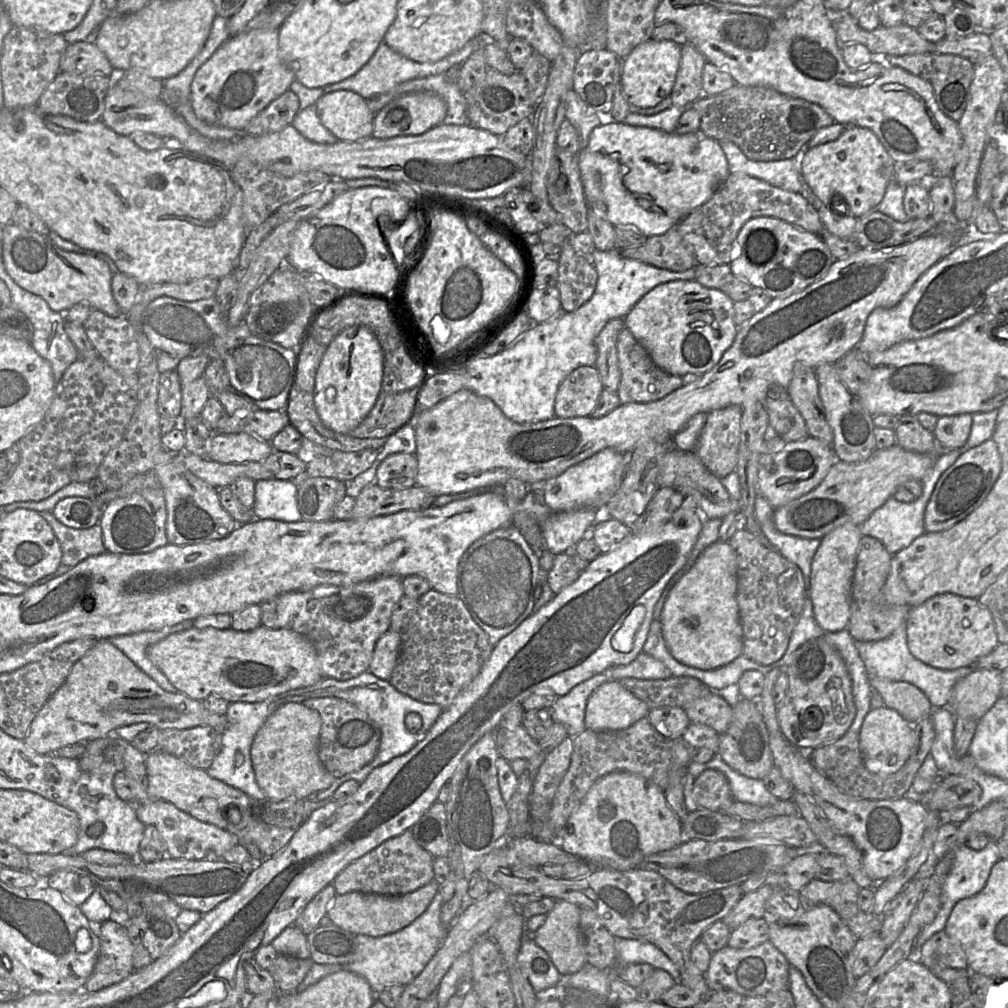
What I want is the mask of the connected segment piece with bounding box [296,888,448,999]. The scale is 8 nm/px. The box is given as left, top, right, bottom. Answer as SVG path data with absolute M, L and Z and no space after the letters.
M439 888L427 909L412 923L397 932L378 937L356 935L357 953L355 961L342 965L313 963L296 991L302 992L325 976L341 970L364 977L374 991L375 999L377 994L387 986L406 986L410 984L427 966L448 932L448 929L443 926L440 917L442 899L443 896Z

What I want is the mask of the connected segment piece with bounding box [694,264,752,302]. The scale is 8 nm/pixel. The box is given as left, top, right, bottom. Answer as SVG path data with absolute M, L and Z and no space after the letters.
M729 264L718 266L697 265L694 280L706 288L722 291L733 302L748 299L752 289L749 283L732 273Z

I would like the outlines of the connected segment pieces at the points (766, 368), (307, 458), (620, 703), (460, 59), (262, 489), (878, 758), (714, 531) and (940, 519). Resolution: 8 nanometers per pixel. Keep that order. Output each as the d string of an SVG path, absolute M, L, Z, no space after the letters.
M935 229L930 234L896 247L860 248L845 259L835 260L821 280L788 297L772 299L766 308L738 327L733 344L724 352L719 362L701 375L698 381L682 386L654 402L621 404L600 418L555 416L547 421L519 424L507 418L489 398L469 389L459 390L432 408L415 413L411 419L415 430L415 457L418 462L416 485L437 497L504 484L510 478L532 484L557 477L569 467L606 448L629 454L640 440L668 443L698 413L707 414L730 405L743 408L754 402L763 404L770 385L788 388L795 366L804 365L815 369L824 363L834 364L855 349L862 339L869 315L876 308L895 307L923 273L957 246L957 233L961 232Z
M303 437L296 456L305 464L305 476L328 477L345 482L369 469L378 453L378 449L354 452L333 450Z
M607 681L588 699L585 727L594 731L625 729L648 715L650 708L620 681Z
M481 34L467 42L460 50L444 59L433 63L418 63L392 50L384 41L381 42L373 57L353 76L323 87L326 93L349 90L362 96L365 100L390 92L397 85L417 78L425 78L446 73L455 65L462 65L469 56L483 45Z
M275 478L255 481L253 512L259 520L302 521L297 503L298 481Z
M871 709L862 724L859 741L867 770L880 776L890 775L898 772L909 759L915 743L914 727L894 709Z
M720 518L703 519L698 539L689 555L685 566L671 578L654 607L654 619L660 620L665 600L672 587L693 566L701 552L709 545L719 540L719 528L722 524L722 520L723 519Z
M992 438L978 446L963 449L958 459L940 476L924 512L925 532L940 532L963 520L987 497L1002 470L1002 459L997 444Z

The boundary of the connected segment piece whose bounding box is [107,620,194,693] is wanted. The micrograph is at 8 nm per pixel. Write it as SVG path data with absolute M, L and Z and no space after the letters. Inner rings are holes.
M184 620L159 631L143 631L130 635L115 636L107 640L127 656L140 670L151 677L163 690L169 693L177 693L177 689L149 659L147 649L171 634L193 627L193 620Z

